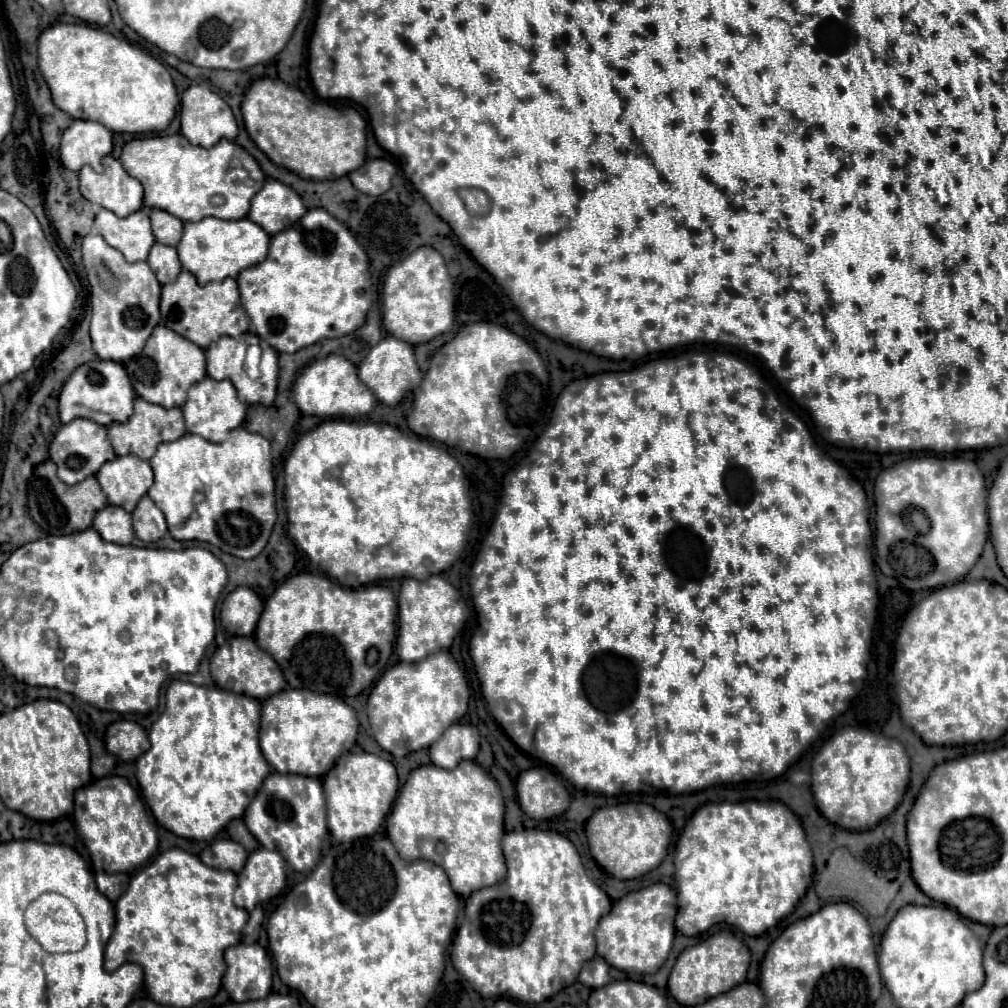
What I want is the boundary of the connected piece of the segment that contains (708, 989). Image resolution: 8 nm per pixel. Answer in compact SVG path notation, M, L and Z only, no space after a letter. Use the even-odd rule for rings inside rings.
M718 931L718 933L710 935L708 939L700 941L698 945L686 947L678 955L676 965L668 979L668 991L680 1005L690 1007L690 1005L704 1003L706 999L726 993L732 987L740 985L746 979L746 973L750 967L750 957L752 957L752 953L744 941L734 937L730 931Z

